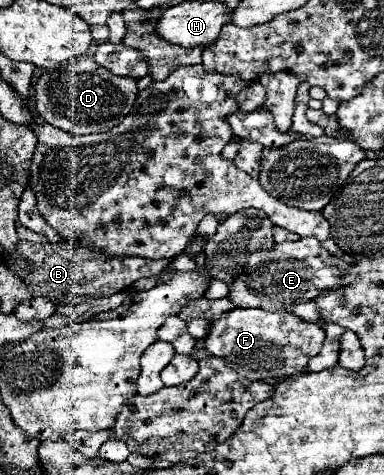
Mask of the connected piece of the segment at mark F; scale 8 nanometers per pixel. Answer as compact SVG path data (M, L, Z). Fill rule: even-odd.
M233 309L227 315L217 317L211 323L209 337L203 341L205 349L223 357L233 371L249 381L265 381L277 385L291 375L307 373L307 363L315 357L325 341L323 327L307 323L287 311L263 311L263 309Z

